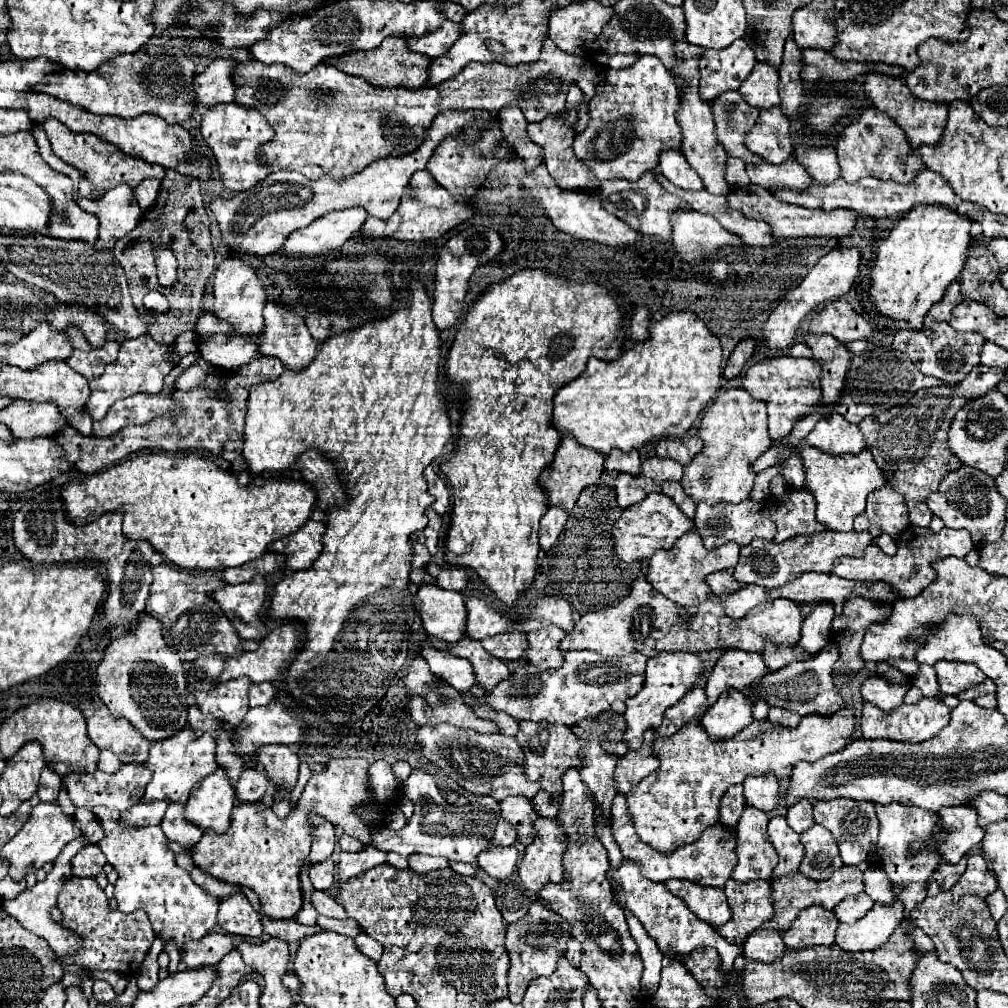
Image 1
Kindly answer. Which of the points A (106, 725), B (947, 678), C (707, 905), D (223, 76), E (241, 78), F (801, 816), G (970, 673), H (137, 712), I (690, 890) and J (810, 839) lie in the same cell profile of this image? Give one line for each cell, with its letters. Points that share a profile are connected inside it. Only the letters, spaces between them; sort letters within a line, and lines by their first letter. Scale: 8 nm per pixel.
A
B G
C I
D
E
F
H
J

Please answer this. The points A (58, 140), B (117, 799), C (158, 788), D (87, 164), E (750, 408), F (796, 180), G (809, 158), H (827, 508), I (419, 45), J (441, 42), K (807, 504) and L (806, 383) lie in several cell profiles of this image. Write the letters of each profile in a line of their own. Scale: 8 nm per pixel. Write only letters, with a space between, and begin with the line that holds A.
A D
B
C
E
F
G
H
I J
K
L

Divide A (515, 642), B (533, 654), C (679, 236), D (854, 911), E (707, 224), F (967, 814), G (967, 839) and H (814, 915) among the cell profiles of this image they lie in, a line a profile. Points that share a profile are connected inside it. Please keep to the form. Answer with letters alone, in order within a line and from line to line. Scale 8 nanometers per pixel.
A
B
C E
D
F G
H

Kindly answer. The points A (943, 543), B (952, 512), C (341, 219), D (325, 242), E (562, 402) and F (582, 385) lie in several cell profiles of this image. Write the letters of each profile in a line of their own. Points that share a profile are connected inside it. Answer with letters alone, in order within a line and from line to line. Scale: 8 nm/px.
A
B
C D
E F

